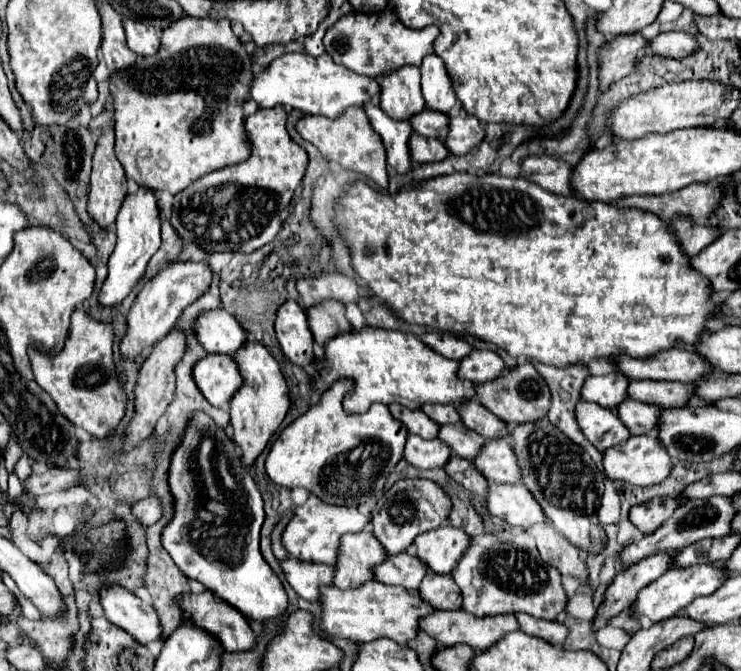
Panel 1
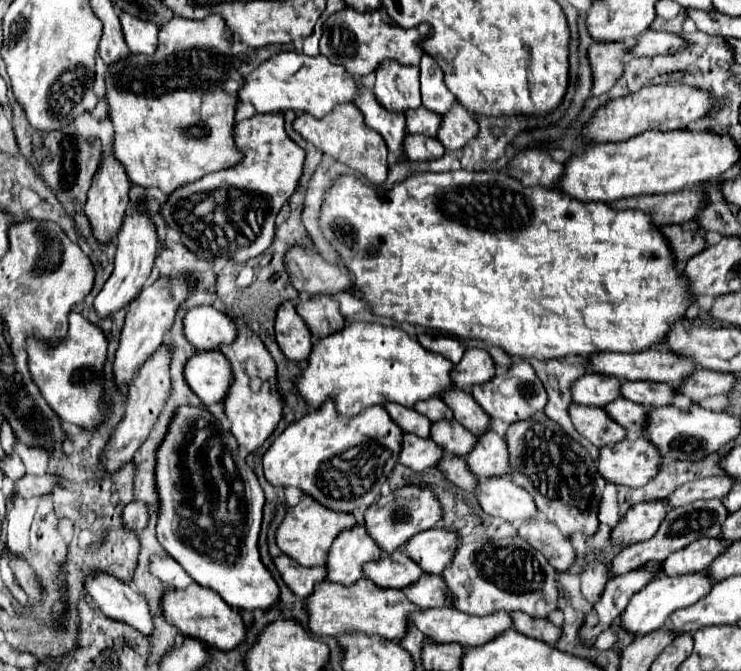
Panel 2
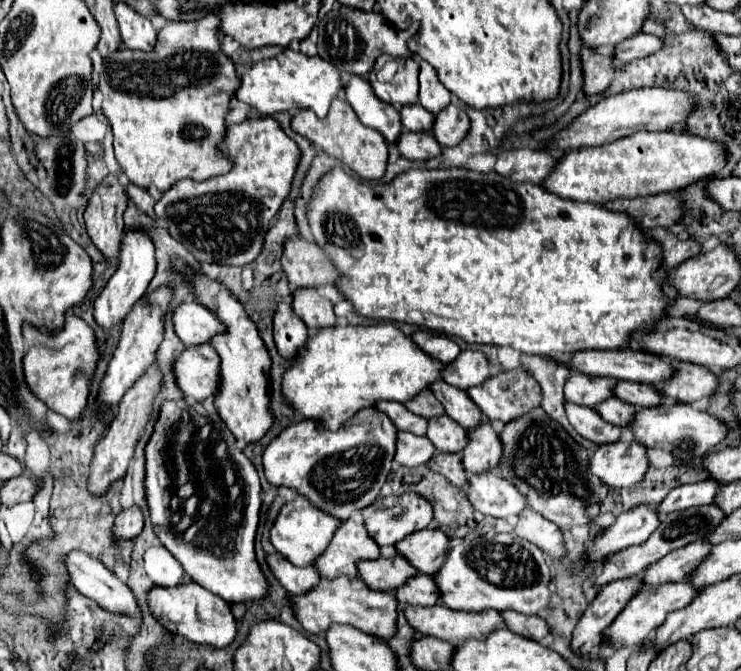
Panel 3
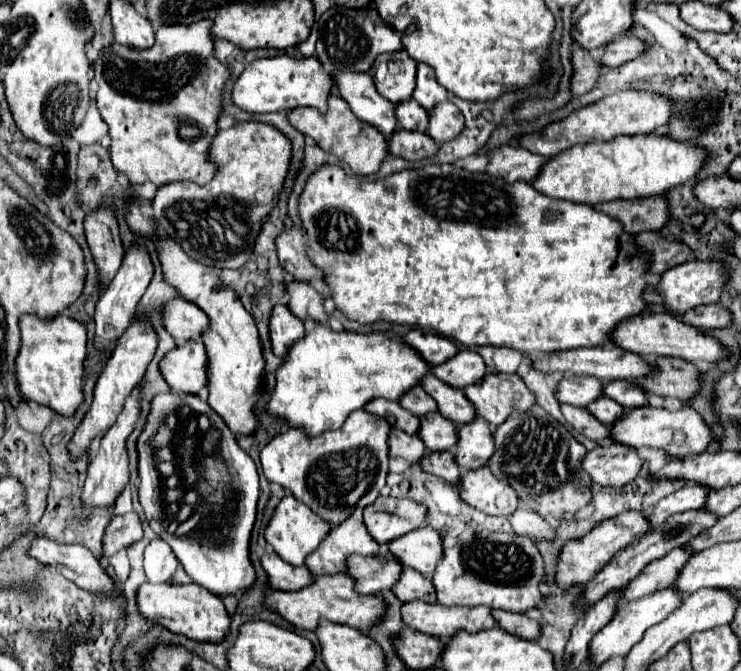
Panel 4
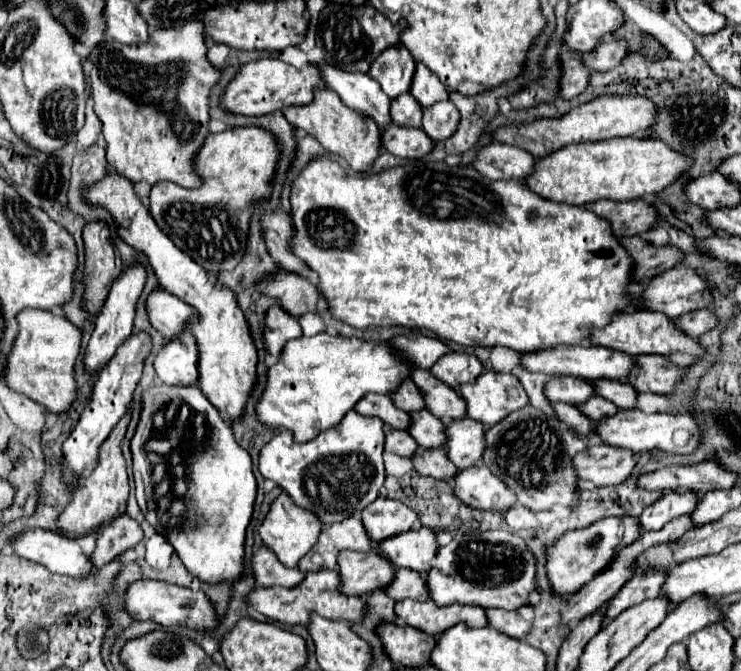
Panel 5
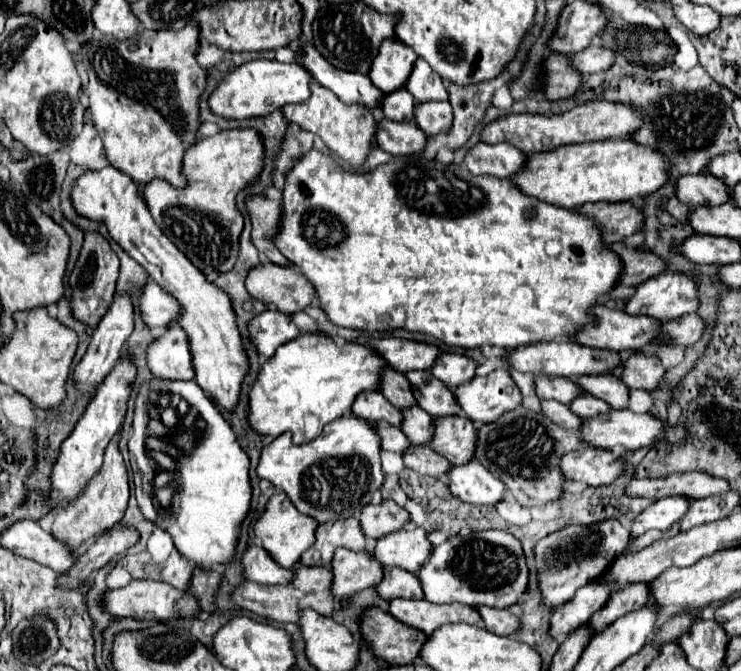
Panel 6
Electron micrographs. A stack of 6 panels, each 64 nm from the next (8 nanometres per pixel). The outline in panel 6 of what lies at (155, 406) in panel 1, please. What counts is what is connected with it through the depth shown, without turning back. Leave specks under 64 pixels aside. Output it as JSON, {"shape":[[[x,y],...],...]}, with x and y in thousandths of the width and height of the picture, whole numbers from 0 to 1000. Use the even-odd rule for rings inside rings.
{"shape":[[[162,644],[143,665],[140,692],[127,706],[127,712],[119,718],[119,724],[113,727],[113,733],[103,745],[92,748],[92,754],[86,754],[84,760],[78,760],[78,766],[76,766],[76,775],[70,781],[70,796],[78,805],[84,805],[92,814],[97,814],[100,820],[116,802],[121,802],[127,796],[138,796],[148,784],[154,784],[157,778],[162,778],[165,769],[167,769],[167,760],[173,754],[173,739],[175,739],[175,730],[173,730],[173,703],[170,703],[170,694],[167,694],[167,683],[165,683],[165,677],[159,671],[159,656],[162,656]]]}

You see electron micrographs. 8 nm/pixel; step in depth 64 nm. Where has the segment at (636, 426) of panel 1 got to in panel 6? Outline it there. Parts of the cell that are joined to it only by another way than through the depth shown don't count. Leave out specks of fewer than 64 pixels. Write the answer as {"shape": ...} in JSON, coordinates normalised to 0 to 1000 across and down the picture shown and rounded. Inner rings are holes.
{"shape":[[[785,587],[785,593],[777,593],[777,596],[769,602],[769,608],[772,608],[775,617],[780,617],[783,623],[804,623],[807,617],[823,614],[823,605],[821,605],[815,596],[799,590],[799,587]]]}

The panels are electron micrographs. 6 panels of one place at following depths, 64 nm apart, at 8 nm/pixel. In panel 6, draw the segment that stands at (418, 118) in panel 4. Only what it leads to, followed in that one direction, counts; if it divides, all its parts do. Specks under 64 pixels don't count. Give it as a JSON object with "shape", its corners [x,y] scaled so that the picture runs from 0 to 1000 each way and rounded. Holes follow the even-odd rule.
{"shape":[[[537,134],[537,140],[521,140],[521,158],[516,158],[516,167],[526,179],[551,182],[559,179],[559,158],[559,143],[551,134]]]}

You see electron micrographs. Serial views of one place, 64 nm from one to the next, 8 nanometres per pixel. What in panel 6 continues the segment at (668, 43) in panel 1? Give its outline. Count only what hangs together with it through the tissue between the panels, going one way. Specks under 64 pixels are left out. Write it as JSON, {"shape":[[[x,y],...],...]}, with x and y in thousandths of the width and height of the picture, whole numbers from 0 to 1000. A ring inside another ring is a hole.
{"shape":[[[799,66],[791,75],[775,80],[775,101],[783,104],[785,110],[812,107],[812,104],[821,104],[831,92],[831,83],[834,77],[815,72],[810,66]]]}

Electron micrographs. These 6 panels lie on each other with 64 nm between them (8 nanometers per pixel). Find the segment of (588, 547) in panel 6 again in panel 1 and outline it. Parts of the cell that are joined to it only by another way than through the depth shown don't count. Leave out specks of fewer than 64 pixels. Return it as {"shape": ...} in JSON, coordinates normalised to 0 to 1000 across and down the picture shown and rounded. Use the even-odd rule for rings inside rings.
{"shape":[[[920,739],[912,742],[880,742],[869,751],[861,751],[850,760],[850,778],[856,784],[861,784],[869,796],[883,793],[893,778],[899,778],[899,772],[904,772],[910,766],[910,760],[915,760],[923,751]]]}

